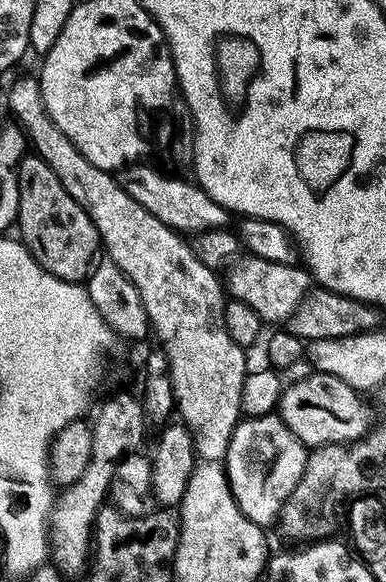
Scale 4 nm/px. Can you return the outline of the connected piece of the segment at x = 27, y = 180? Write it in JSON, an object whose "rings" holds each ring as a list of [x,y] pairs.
{"rings":[[[26,156],[21,163],[21,198],[17,225],[29,254],[41,264],[45,272],[55,275],[60,281],[81,283],[88,278],[99,250],[102,248],[101,236],[80,203],[71,199],[67,187],[59,183],[59,175],[47,167],[42,157]]]}

